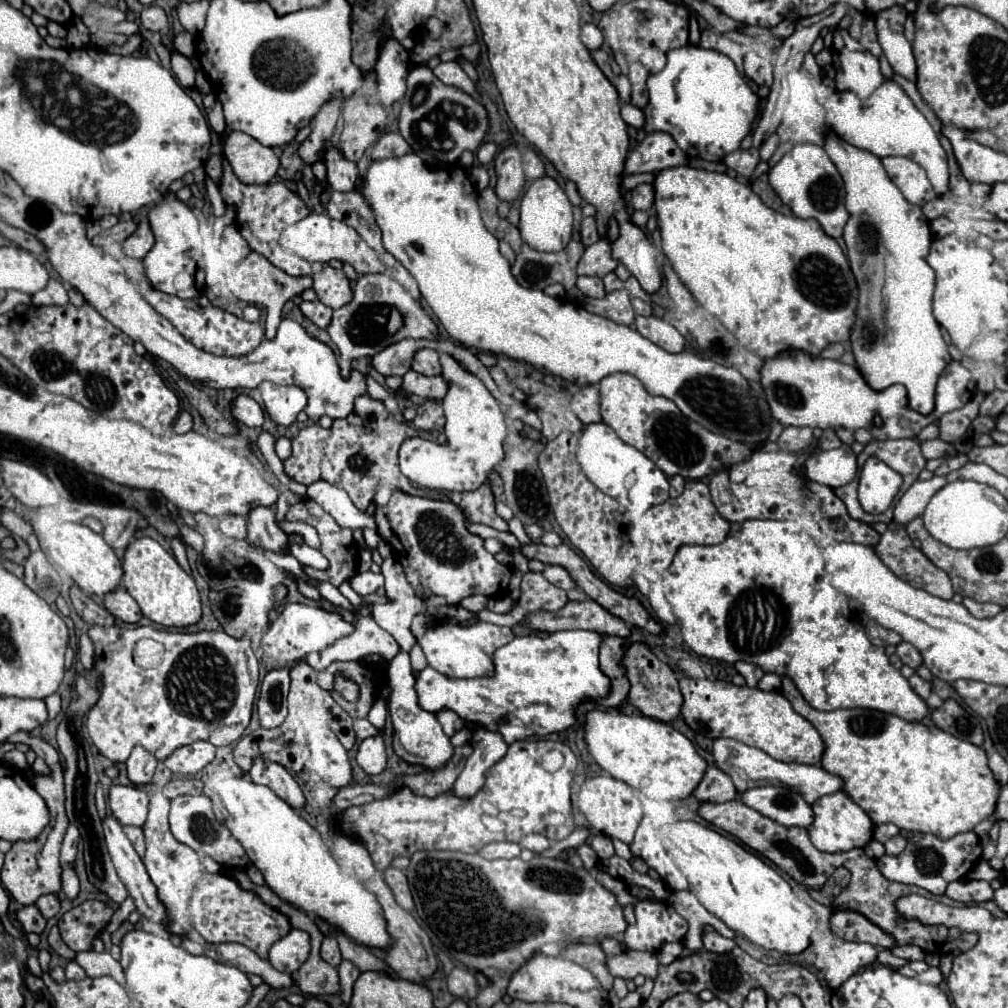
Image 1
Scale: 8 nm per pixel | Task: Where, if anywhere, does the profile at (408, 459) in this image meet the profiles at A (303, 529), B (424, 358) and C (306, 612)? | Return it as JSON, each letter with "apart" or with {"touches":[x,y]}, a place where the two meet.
{"A":"apart","B":{"touches":[440,364]},"C":"apart"}

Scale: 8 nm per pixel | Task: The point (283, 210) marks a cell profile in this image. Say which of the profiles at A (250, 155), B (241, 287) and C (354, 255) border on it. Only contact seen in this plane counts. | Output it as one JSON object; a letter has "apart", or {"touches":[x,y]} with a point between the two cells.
{"A":{"touches":[241,180]},"B":{"touches":[277,266]},"C":{"touches":[290,251]}}

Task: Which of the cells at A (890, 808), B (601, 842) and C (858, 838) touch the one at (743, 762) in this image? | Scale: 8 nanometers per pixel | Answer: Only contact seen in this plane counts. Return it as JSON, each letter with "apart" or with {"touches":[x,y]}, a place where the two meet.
{"A":{"touches":[833,774]},"B":"apart","C":{"touches":[826,794]}}

